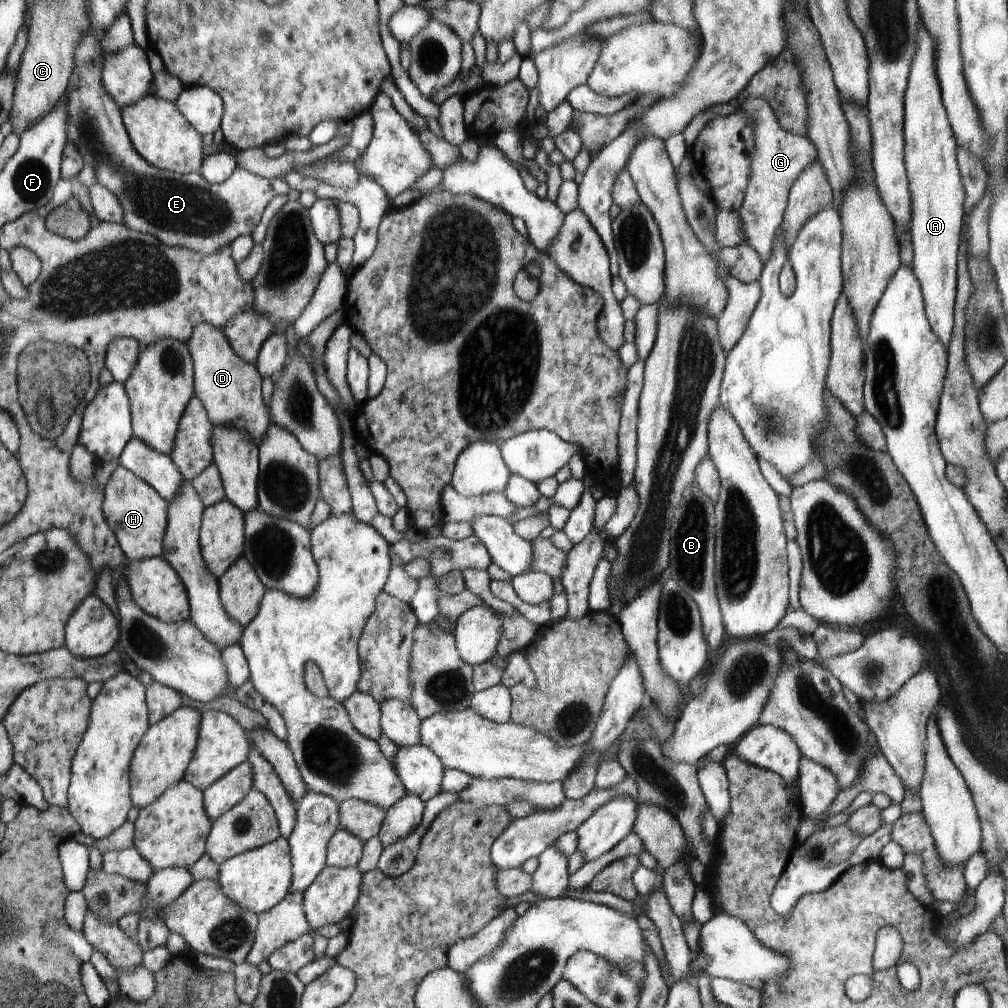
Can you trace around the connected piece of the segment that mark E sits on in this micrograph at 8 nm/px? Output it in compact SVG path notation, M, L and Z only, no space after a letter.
M83 30L68 88L66 142L74 144L83 166L92 166L98 184L118 196L124 224L130 230L155 236L166 246L185 247L196 254L214 254L240 236L250 236L274 196L289 194L284 179L267 179L236 167L224 182L209 183L196 172L178 174L154 168L134 148L122 118L120 106L102 86L102 48L91 30Z

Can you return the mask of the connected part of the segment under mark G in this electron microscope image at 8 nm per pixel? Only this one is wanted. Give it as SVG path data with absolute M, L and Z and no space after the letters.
M744 98L738 108L746 116L752 116L754 122L754 152L750 156L752 176L748 182L744 202L737 210L742 220L740 230L744 234L744 240L748 242L746 246L754 248L761 261L765 263L772 254L775 232L784 220L790 188L798 180L802 170L806 170L812 164L812 160L818 160L818 152L810 139L782 130L776 114L770 110L766 100Z

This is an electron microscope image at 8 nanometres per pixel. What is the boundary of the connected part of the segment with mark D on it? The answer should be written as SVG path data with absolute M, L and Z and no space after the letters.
M198 322L192 330L192 338L186 343L190 358L192 359L192 366L194 371L194 394L196 398L202 402L202 406L206 409L208 418L216 424L216 426L232 426L238 430L246 430L250 434L250 438L256 444L262 444L262 438L268 432L268 426L272 424L270 419L270 412L268 406L264 404L262 398L262 376L258 374L256 366L244 362L229 345L229 342L223 332L214 328L208 322Z

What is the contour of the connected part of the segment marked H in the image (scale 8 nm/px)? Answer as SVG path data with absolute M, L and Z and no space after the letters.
M119 465L111 474L105 486L105 499L102 500L102 514L112 528L116 542L128 561L162 557L162 540L168 526L168 501L145 480Z

